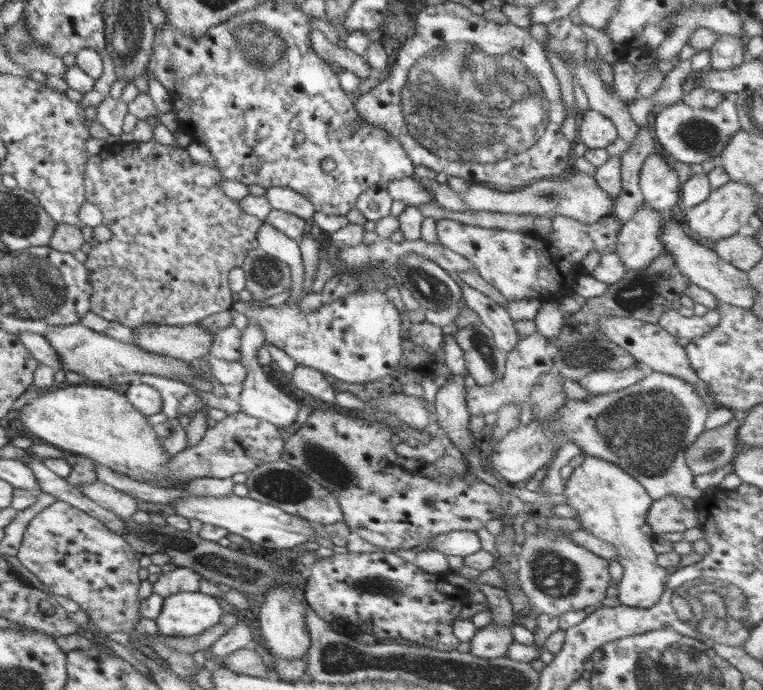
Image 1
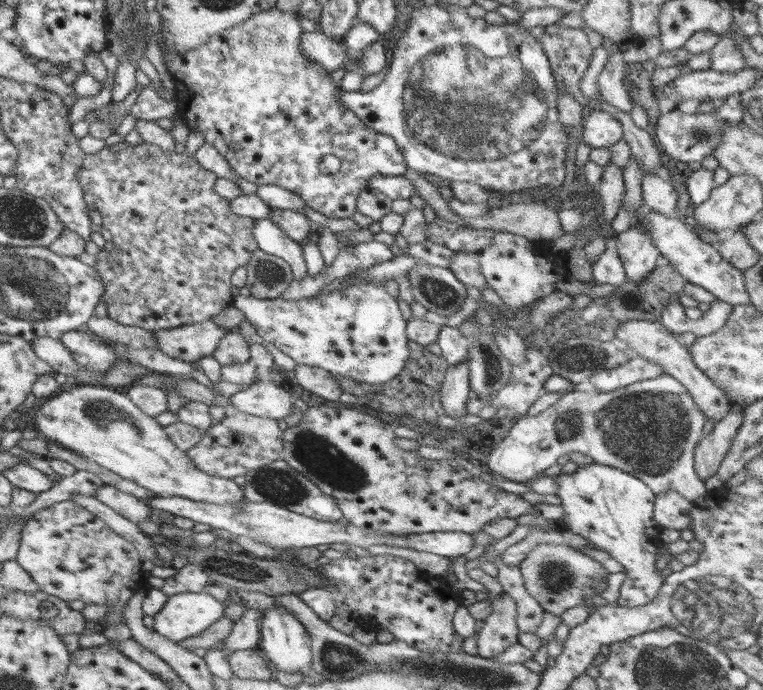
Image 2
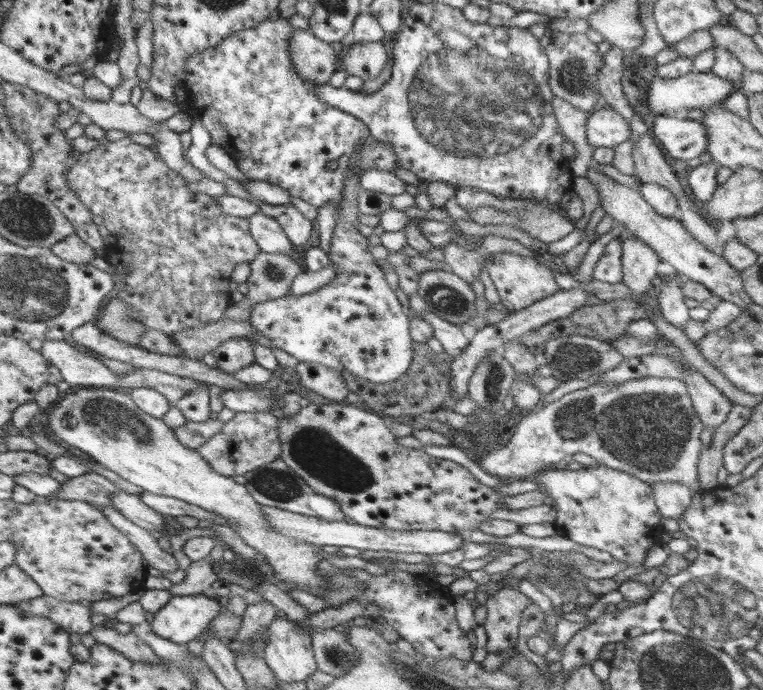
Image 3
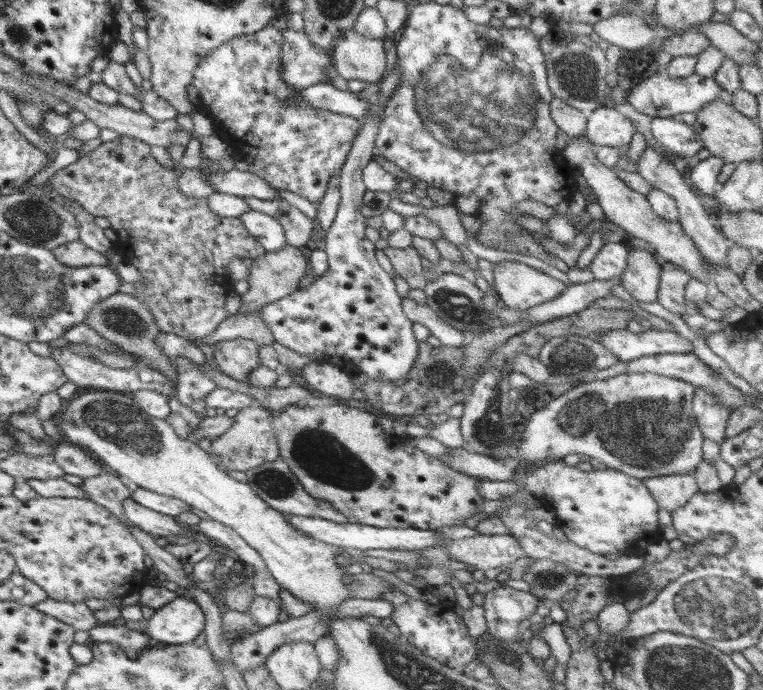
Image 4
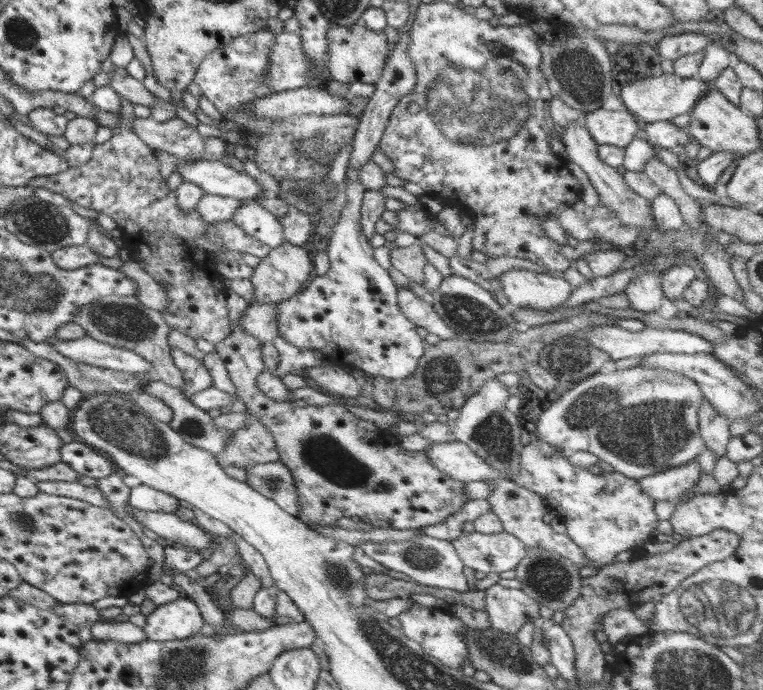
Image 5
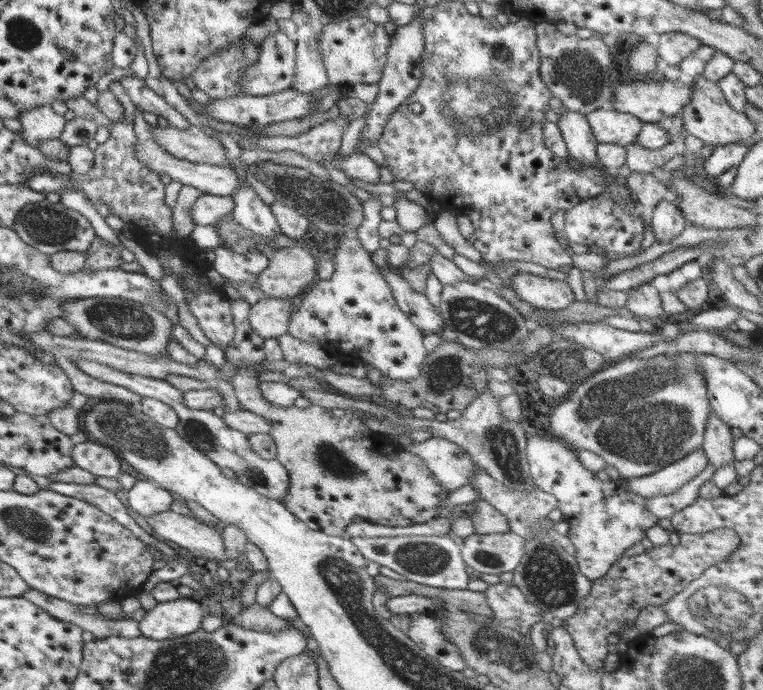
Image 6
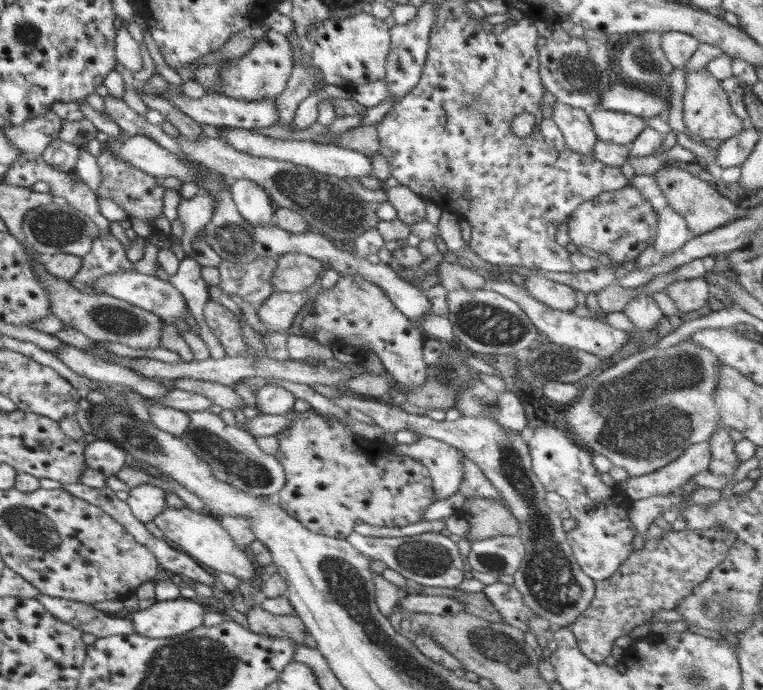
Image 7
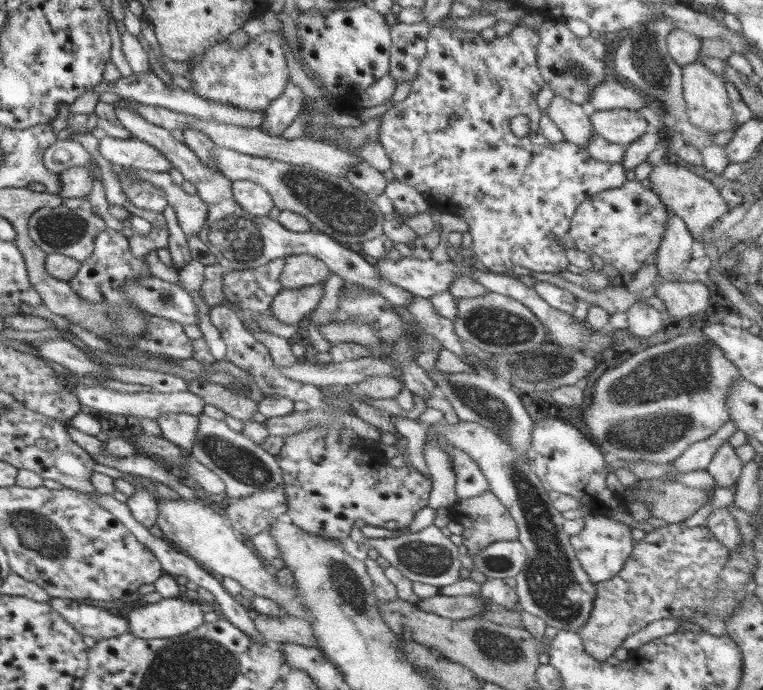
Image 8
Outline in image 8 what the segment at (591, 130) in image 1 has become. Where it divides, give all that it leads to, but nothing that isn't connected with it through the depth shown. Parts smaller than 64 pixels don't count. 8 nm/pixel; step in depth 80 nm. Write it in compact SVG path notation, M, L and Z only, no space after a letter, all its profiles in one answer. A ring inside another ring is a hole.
M598 110L589 117L593 130L602 138L614 144L629 145L638 140L645 132L648 123L632 110Z

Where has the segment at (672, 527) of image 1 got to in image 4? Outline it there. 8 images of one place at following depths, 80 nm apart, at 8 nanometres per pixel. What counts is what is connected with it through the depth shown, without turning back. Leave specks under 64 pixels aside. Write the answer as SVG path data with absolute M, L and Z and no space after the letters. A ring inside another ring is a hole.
M674 474L674 476L656 476L642 480L646 489L654 496L659 508L672 514L676 508L688 504L688 500L698 493L693 474Z

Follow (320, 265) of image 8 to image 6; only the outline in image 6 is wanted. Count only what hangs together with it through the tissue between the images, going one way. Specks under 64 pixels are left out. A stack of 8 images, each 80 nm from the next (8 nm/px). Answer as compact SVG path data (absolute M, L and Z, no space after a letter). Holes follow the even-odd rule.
M303 246L284 247L269 258L269 265L258 276L260 295L292 299L317 279L317 260Z

